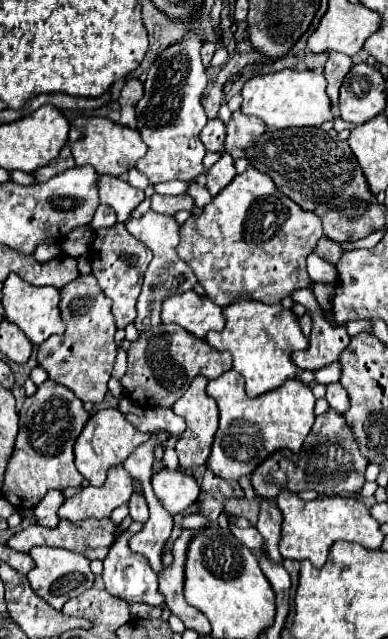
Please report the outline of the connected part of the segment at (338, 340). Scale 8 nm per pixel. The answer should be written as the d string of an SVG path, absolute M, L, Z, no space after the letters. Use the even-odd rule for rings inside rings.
M296 289L292 293L294 301L312 301L308 305L310 315L312 315L312 333L308 337L308 349L292 353L292 361L300 369L310 369L316 371L320 367L326 367L338 359L338 355L346 349L350 337L344 327L332 327L324 317L322 309L316 303L316 297L310 289Z

